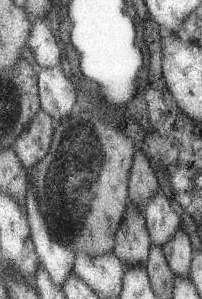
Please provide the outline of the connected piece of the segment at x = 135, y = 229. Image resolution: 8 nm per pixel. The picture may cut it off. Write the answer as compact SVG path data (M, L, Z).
M130 206L126 219L116 233L116 257L124 261L127 268L132 265L147 267L150 259L152 242L148 233L147 217Z

